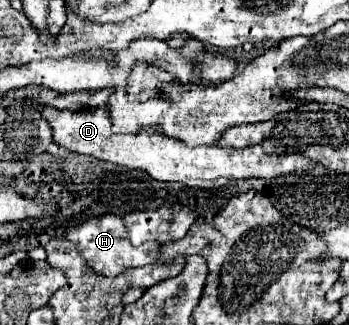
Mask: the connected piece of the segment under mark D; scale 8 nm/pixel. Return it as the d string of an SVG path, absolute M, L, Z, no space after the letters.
M31 103L41 117L51 125L53 129L53 143L81 155L91 155L101 161L109 161L115 165L131 167L149 173L157 181L177 181L187 187L201 187L201 189L213 189L223 187L237 179L249 179L249 177L263 177L263 179L275 179L279 175L287 175L299 169L316 167L316 163L303 159L301 155L267 155L261 145L251 145L245 149L223 149L217 145L199 145L189 147L187 143L167 137L161 131L147 131L141 129L137 133L113 133L111 117L107 107L87 109L87 111L67 111L67 109L55 109L47 105Z

